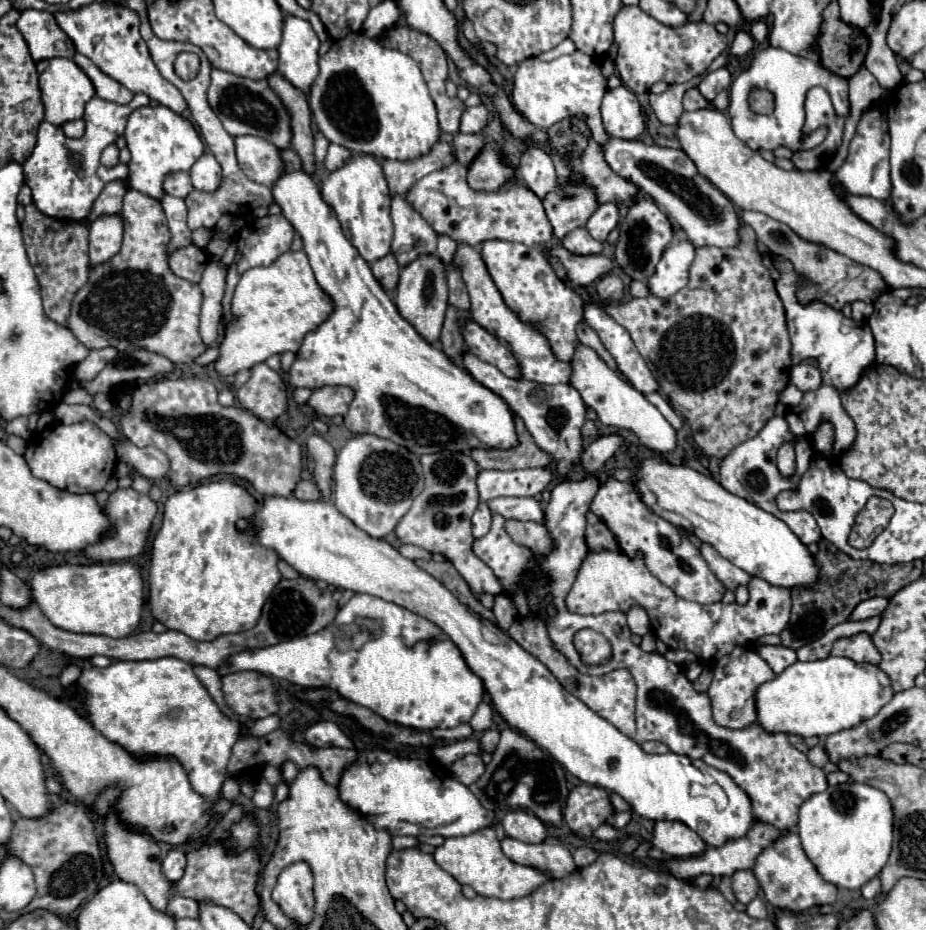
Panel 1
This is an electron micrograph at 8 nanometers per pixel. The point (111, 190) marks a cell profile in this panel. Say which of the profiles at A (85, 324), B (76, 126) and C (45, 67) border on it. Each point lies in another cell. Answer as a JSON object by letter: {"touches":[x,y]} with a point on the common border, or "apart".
{"A":{"touches":[122,201]},"B":"apart","C":"apart"}

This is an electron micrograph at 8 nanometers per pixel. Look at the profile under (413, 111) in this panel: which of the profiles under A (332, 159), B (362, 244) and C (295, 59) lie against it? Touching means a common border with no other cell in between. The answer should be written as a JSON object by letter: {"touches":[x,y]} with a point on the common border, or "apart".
{"A":{"touches":[343,147]},"B":{"touches":[367,154]},"C":{"touches":[315,76]}}

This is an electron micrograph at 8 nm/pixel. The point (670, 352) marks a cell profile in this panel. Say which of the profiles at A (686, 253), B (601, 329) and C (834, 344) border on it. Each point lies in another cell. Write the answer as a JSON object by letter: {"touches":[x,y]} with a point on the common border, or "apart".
{"A":{"touches":[682,287]},"B":{"touches":[633,343]},"C":{"touches":[785,322]}}

